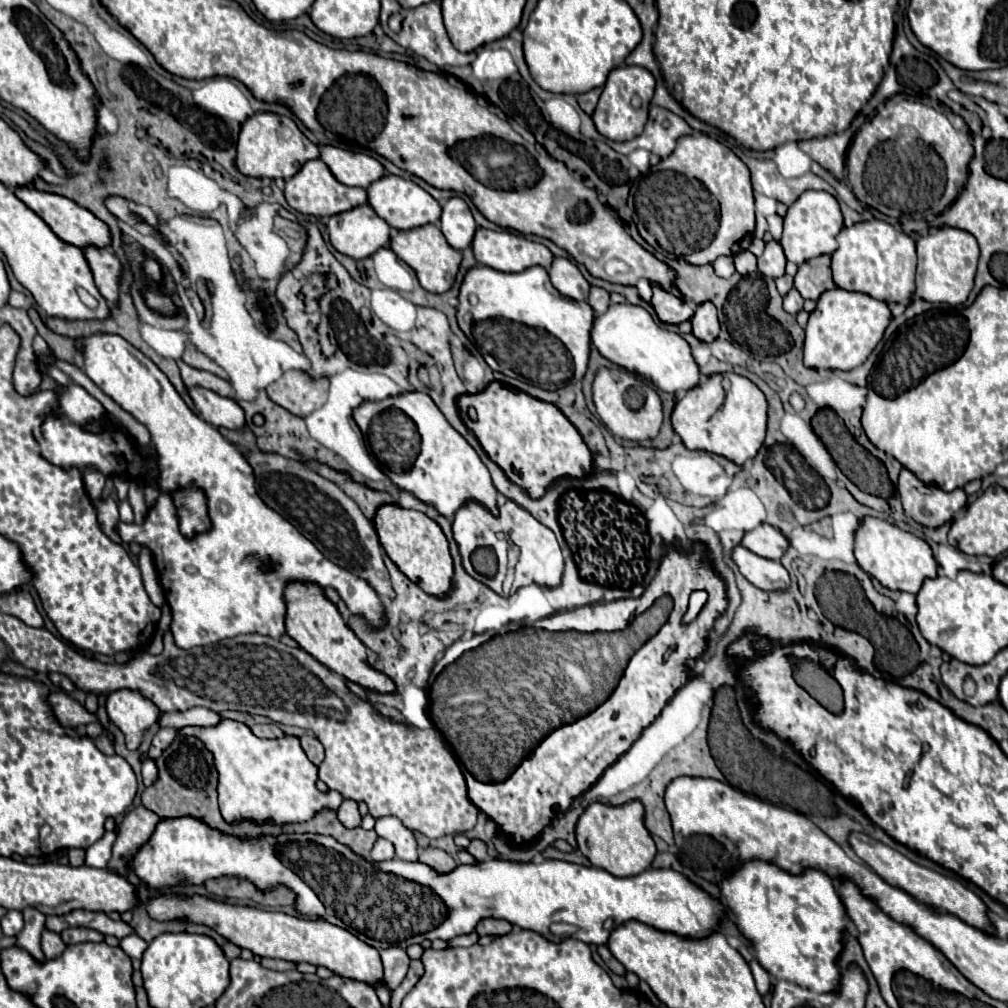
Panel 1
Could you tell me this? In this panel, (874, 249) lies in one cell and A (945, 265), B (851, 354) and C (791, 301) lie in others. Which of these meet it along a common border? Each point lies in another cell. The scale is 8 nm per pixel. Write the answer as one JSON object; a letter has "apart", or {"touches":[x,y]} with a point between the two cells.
{"A":{"touches":[916,266]},"B":{"touches":[863,292]},"C":"apart"}

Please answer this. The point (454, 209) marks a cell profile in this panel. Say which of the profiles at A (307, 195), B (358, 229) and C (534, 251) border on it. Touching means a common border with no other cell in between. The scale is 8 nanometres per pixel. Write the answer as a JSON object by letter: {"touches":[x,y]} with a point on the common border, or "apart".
{"A":"apart","B":"apart","C":{"touches":[473,237]}}

